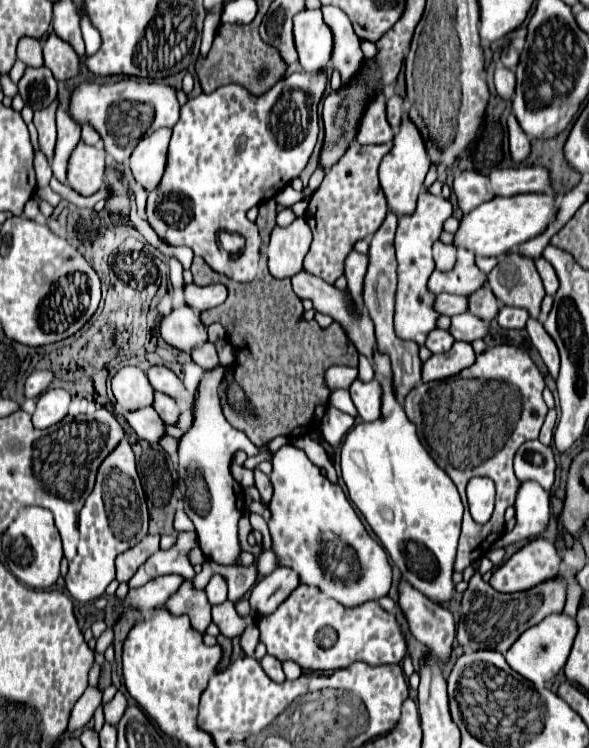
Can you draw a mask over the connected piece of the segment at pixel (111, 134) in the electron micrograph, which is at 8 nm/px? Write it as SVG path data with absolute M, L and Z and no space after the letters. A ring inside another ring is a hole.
M126 78L116 84L80 84L72 98L68 112L78 120L78 124L92 124L104 142L104 150L116 162L130 158L138 140L162 126L174 126L180 118L180 104L176 98L176 88L168 84L154 84L142 78Z

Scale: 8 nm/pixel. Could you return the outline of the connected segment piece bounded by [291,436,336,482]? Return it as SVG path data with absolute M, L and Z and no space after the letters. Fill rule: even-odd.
M309 436L294 437L291 443L297 448L303 449L309 459L319 468L324 468L330 482L336 482L336 472L333 463L329 460L324 448Z

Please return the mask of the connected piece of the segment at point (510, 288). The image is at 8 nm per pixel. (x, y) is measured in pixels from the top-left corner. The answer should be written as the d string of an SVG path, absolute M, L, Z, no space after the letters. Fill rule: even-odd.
M508 252L488 274L488 284L502 304L526 308L532 318L538 318L546 292L532 258Z

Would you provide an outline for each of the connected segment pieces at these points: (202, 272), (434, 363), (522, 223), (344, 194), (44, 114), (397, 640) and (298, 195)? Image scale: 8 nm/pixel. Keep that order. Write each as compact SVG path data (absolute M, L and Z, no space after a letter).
M194 258L194 262L192 262L192 276L194 276L194 282L196 282L196 286L208 286L208 284L212 284L212 268L202 260L202 258Z
M454 342L452 348L444 354L434 354L422 364L422 380L440 380L458 374L460 370L468 368L476 360L474 350L468 342Z
M516 194L510 198L496 196L462 216L460 226L454 234L454 248L464 246L474 256L486 256L486 258L502 256L508 250L516 248L518 244L538 236L544 228L548 228L554 216L556 216L554 196L546 194Z
M350 144L346 154L326 172L318 190L310 196L306 220L312 228L312 244L304 258L304 268L328 284L344 274L344 258L356 240L374 234L386 216L386 196L378 182L378 164L390 150L390 144Z
M54 102L52 108L34 114L34 126L36 126L36 130L38 130L40 152L48 158L48 162L52 160L52 156L54 156L54 146L56 146L56 120L54 120L56 106L58 106L58 102Z
M300 584L288 596L288 600L276 608L276 612L272 612L270 616L262 616L262 620L258 620L258 626L260 626L260 640L266 644L270 656L278 660L292 660L304 670L320 670L320 672L338 670L350 666L356 660L362 660L370 666L398 664L406 656L406 638L402 636L396 616L382 610L378 602L372 600L358 608L342 608L342 604L338 604L336 600L330 600L324 594L320 594L318 588L310 588L304 584Z
M286 186L286 188L282 188L282 192L278 192L278 196L274 200L278 200L280 206L292 206L292 204L304 200L304 196L306 196L306 192L296 192L296 190L292 190L292 186Z

